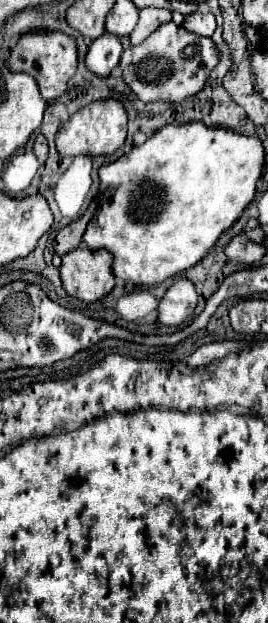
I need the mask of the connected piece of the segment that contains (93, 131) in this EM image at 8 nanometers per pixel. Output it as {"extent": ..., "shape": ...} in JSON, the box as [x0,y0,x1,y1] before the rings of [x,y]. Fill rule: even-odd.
{"extent":[56,98,126,156],"shape":[[[108,98],[108,100],[96,100],[90,106],[78,110],[64,122],[56,134],[56,148],[60,156],[100,156],[100,154],[112,154],[118,150],[126,140],[126,110],[120,100]]]}

